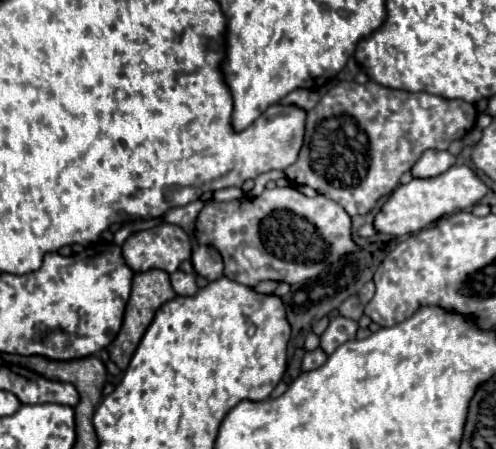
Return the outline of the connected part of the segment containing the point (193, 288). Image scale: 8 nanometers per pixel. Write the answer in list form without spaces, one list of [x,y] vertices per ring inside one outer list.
[[[176,271],[170,275],[172,281],[172,289],[176,291],[176,295],[196,295],[198,293],[198,285],[196,285],[196,277],[192,273],[184,273],[184,271]]]

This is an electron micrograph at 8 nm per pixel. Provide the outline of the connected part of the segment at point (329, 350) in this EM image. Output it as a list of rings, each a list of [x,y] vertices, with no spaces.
[[[334,317],[330,321],[330,325],[328,325],[328,329],[320,337],[320,349],[326,355],[332,355],[342,343],[354,339],[356,331],[358,331],[358,323],[356,321],[346,319],[346,317]]]

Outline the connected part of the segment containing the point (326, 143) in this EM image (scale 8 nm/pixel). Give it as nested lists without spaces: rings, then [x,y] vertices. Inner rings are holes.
[[[340,81],[320,103],[308,111],[306,137],[300,157],[284,173],[296,185],[308,185],[328,199],[336,201],[348,215],[368,215],[380,197],[390,195],[400,177],[414,167],[426,149],[448,149],[456,139],[462,139],[476,123],[476,107],[460,99],[442,99],[430,93],[410,93],[384,87],[376,81],[358,85],[356,81]]]

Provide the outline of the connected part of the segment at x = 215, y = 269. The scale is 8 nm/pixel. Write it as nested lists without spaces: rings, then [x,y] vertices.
[[[200,245],[194,249],[192,253],[192,265],[196,275],[208,279],[208,281],[216,281],[222,277],[222,257],[214,247],[208,245]]]

